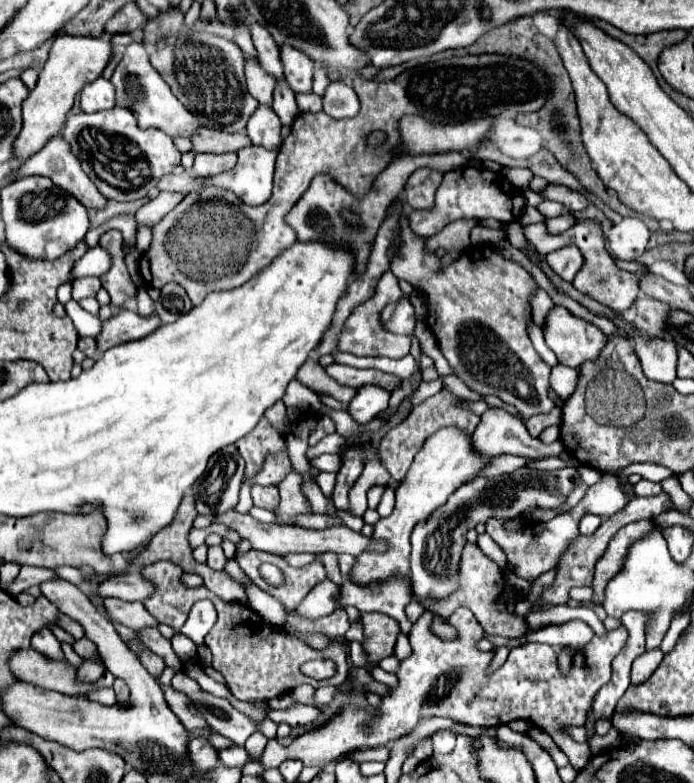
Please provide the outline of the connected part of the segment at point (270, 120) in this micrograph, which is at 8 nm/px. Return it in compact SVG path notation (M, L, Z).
M258 104L258 110L254 110L252 118L248 120L246 132L248 138L264 148L276 148L280 146L280 118L276 118L276 112L270 106Z

